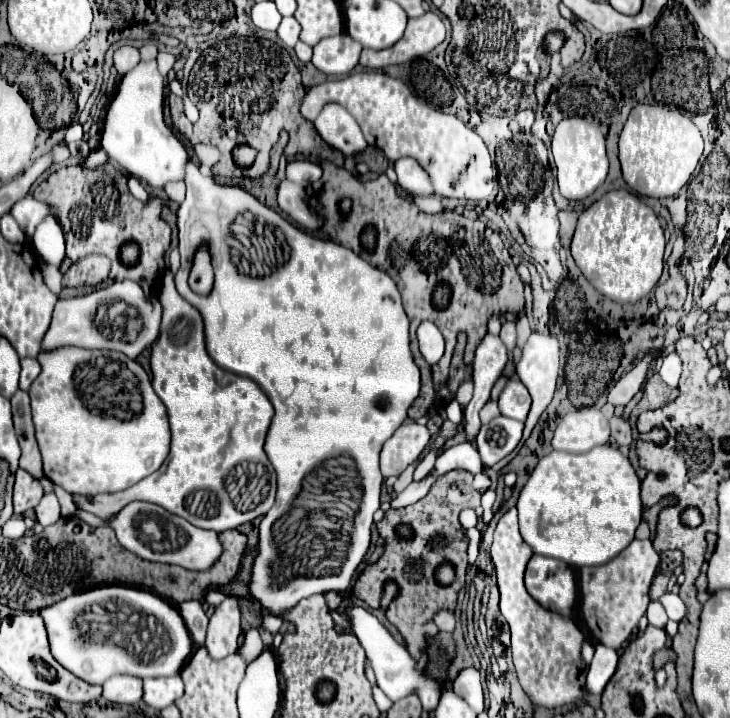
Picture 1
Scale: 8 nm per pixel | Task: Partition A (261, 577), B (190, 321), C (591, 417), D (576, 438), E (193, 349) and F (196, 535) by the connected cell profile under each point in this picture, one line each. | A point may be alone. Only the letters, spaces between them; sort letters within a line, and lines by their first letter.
A
B E
C D
F

